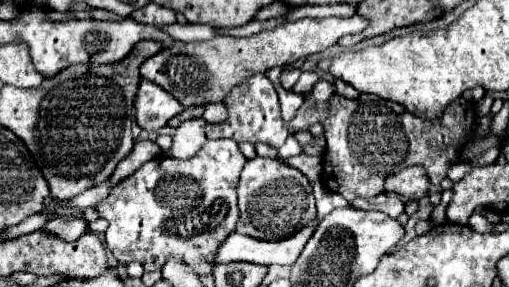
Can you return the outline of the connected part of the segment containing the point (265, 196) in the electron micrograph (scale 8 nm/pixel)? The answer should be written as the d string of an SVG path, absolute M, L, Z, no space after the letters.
M255 157L247 161L241 171L237 195L239 195L239 211L241 211L237 233L249 235L249 237L257 237L265 241L287 239L297 229L313 221L313 217L317 215L309 179L301 171L289 167L279 159Z

